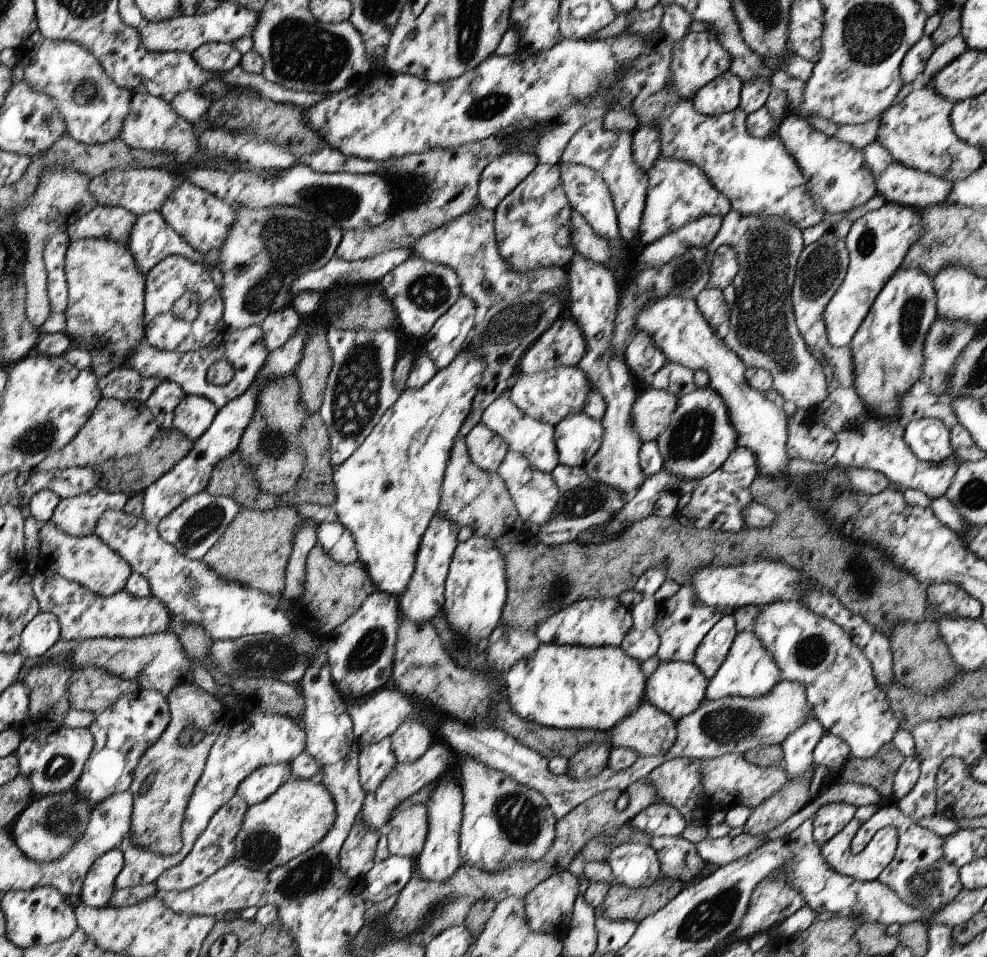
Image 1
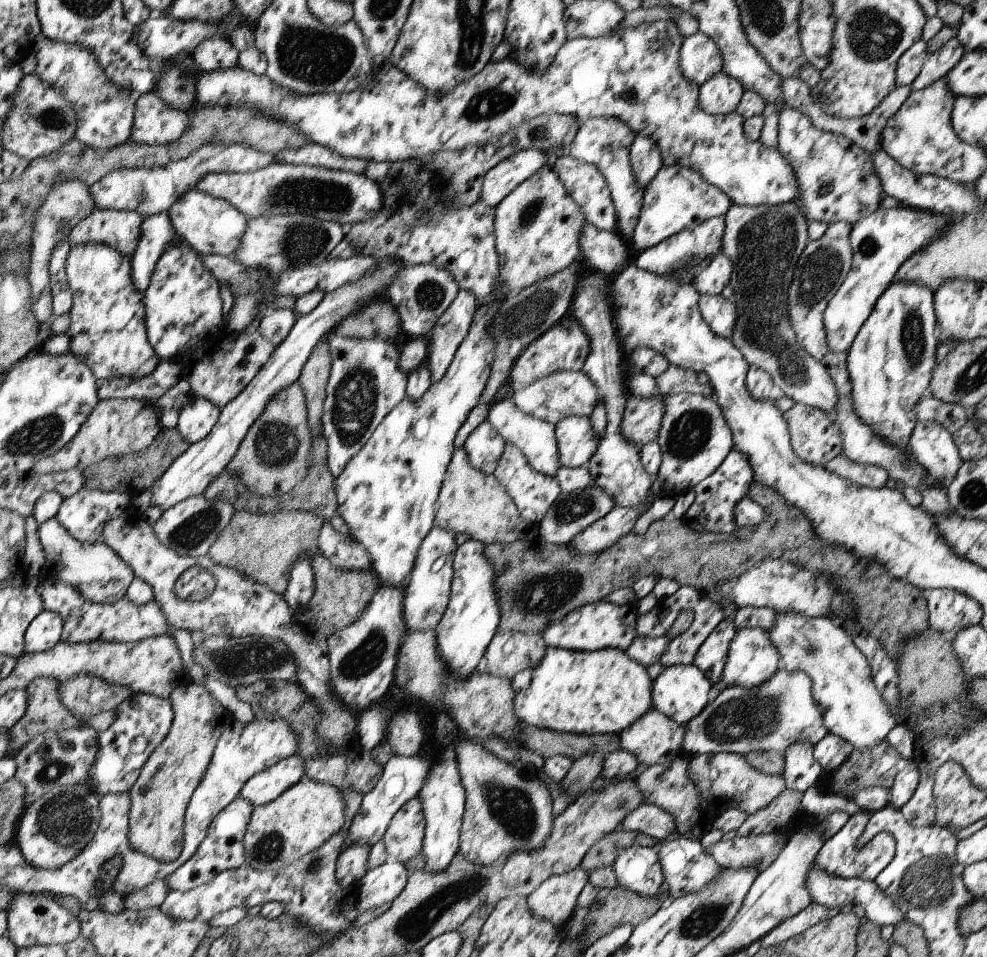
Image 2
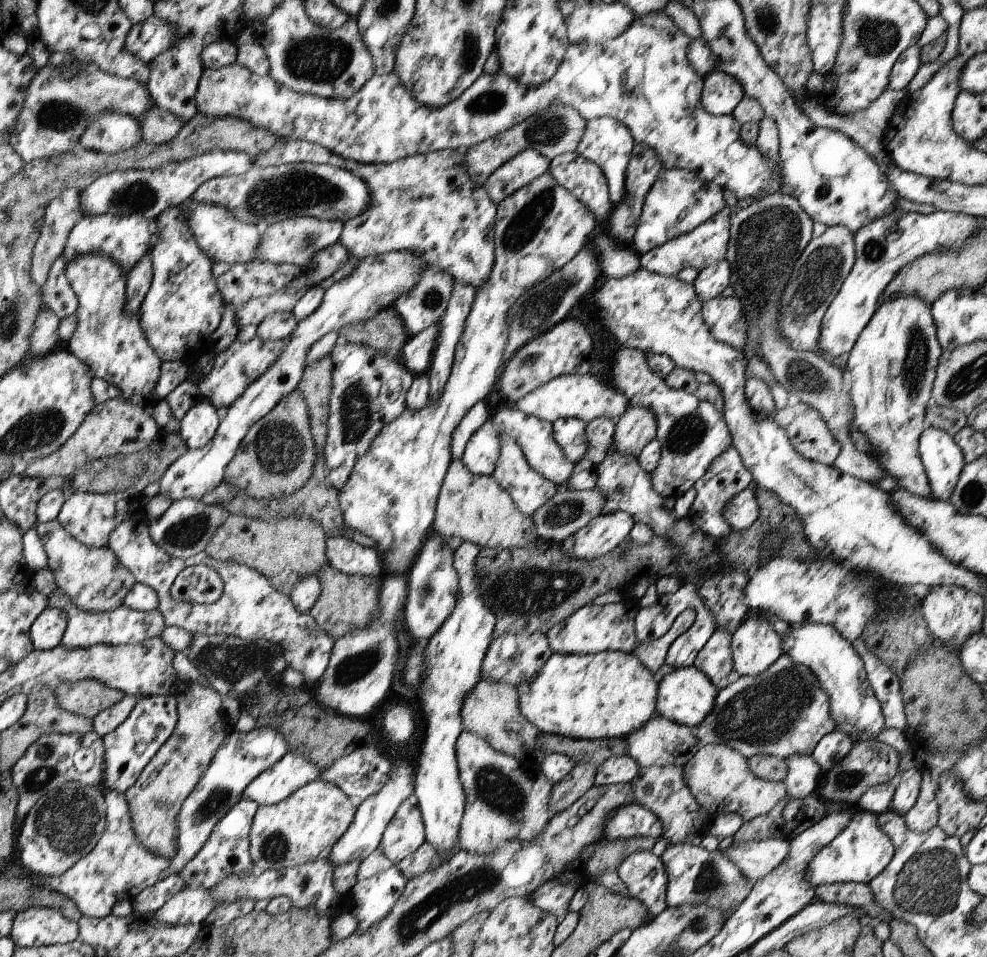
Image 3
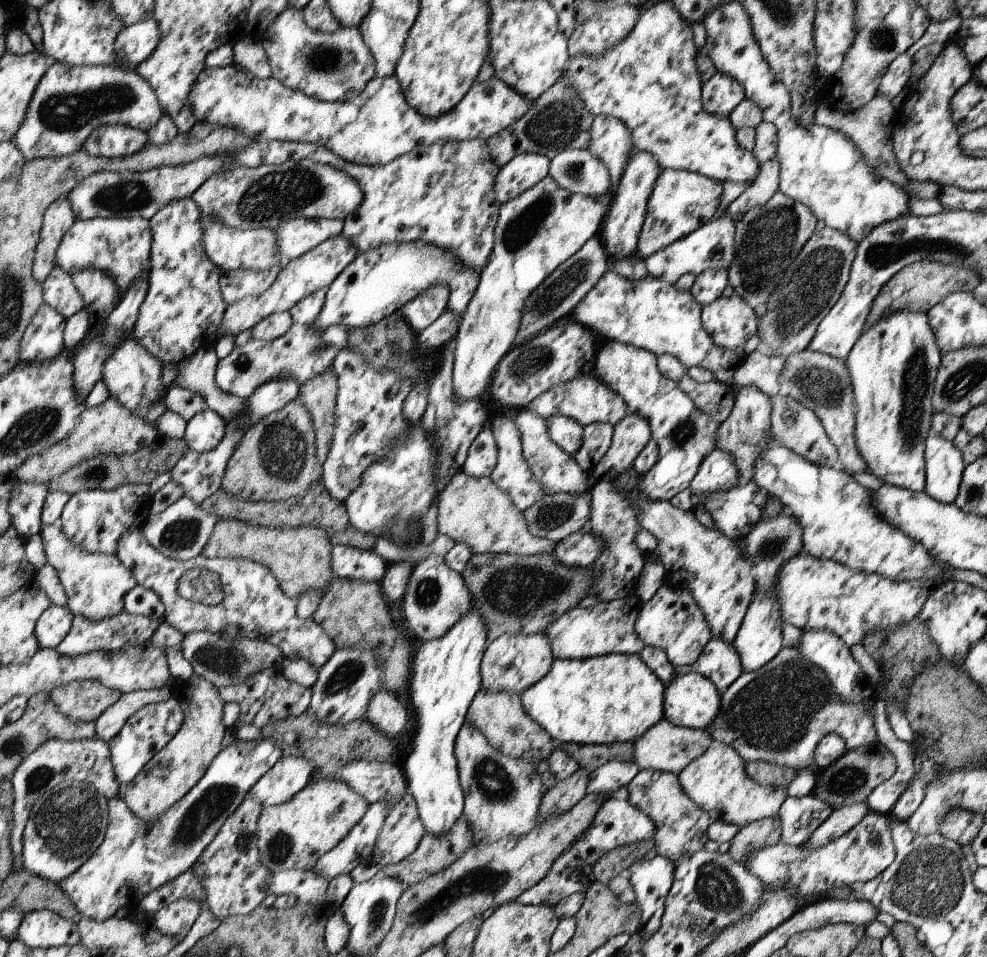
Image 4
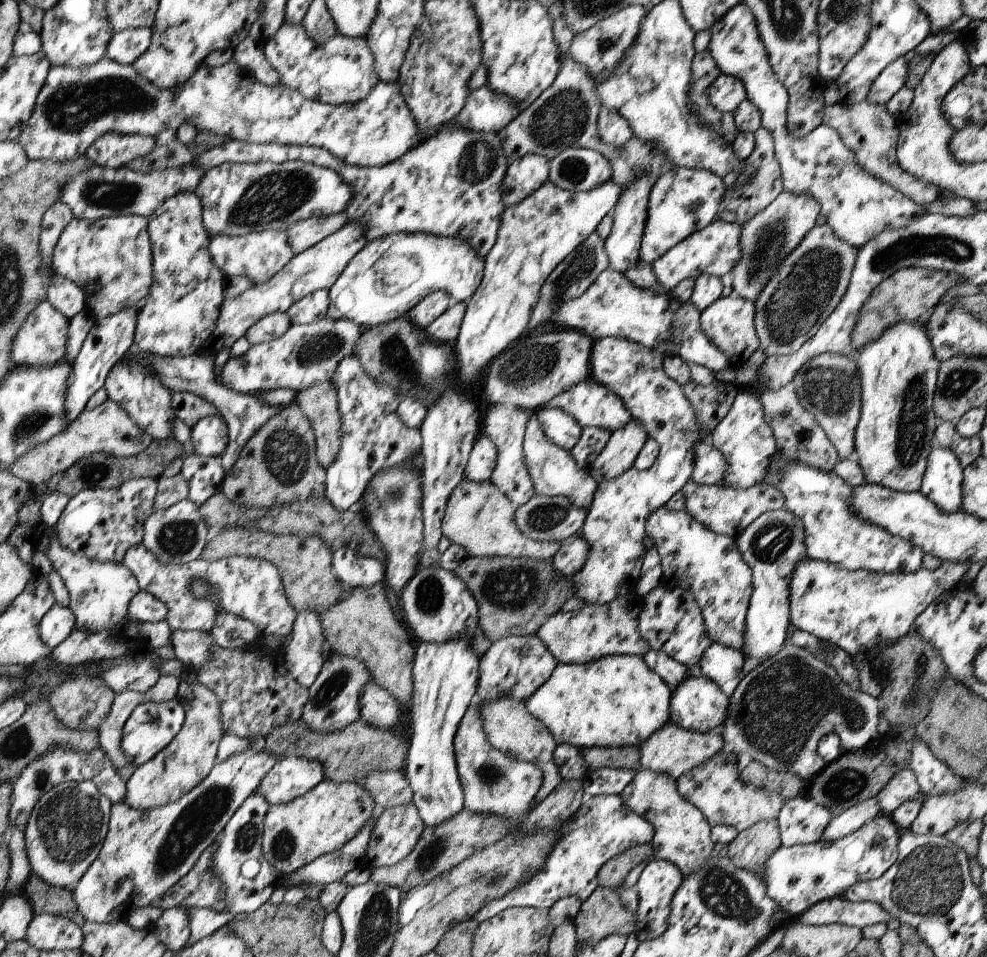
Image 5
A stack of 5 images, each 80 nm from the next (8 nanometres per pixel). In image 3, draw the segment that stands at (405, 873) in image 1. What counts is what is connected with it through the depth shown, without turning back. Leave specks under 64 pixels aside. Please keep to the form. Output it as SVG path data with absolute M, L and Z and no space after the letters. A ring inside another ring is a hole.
M396 864L388 870L358 881L350 892L354 899L350 914L358 921L355 932L364 934L388 917L393 906L400 900L406 884L408 879Z

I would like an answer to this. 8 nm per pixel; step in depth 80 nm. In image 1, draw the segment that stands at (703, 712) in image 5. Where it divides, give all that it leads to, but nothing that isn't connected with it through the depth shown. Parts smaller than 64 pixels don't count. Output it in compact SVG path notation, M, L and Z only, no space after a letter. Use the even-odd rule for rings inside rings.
M661 662L646 681L646 700L662 712L668 713L672 718L680 720L692 714L706 701L707 684L707 678L693 662Z

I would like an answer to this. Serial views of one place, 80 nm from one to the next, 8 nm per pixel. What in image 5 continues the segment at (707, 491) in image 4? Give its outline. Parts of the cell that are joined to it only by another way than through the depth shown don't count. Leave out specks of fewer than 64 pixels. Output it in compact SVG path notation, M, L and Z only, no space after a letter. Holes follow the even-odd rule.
M705 440L696 445L696 462L694 462L694 472L692 472L692 482L698 486L718 486L724 484L724 474L728 470L728 460L726 456L711 446Z

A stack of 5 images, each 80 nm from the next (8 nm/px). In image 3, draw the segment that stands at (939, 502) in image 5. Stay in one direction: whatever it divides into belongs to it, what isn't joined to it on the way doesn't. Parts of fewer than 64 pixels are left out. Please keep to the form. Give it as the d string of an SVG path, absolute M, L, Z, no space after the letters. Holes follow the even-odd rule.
M926 427L919 438L919 453L933 498L949 500L966 464L963 450L946 431Z

